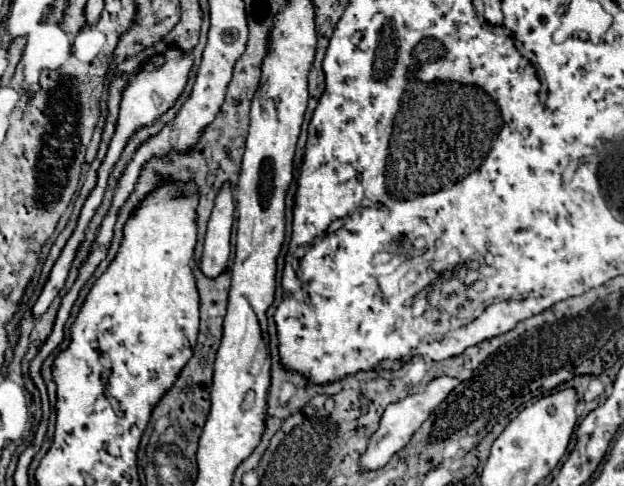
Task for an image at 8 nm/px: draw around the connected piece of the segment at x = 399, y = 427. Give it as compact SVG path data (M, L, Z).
M440 376L440 378L434 378L432 382L428 382L420 392L410 394L410 396L406 396L404 400L390 404L390 406L386 408L386 412L382 414L380 428L378 428L376 434L370 438L370 444L368 444L368 450L366 450L364 458L360 458L362 466L368 468L368 470L382 468L382 466L392 458L392 454L396 454L398 450L402 450L402 448L408 444L408 440L410 440L412 434L420 428L420 424L432 414L432 410L434 410L460 382L462 382L460 378Z

